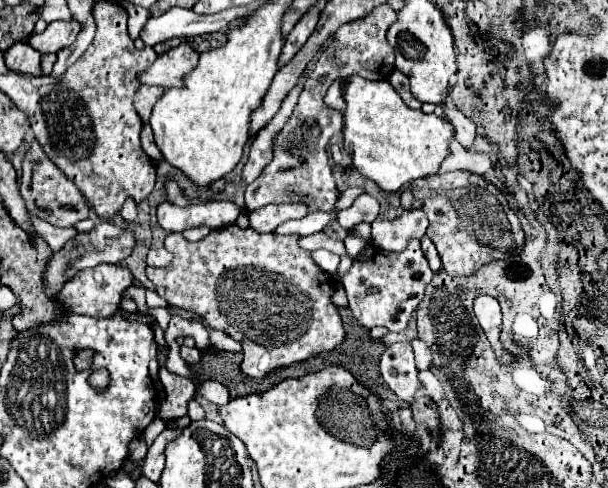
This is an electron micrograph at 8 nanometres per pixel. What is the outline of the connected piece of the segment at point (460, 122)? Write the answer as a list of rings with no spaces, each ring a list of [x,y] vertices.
[[[442,105],[442,111],[444,111],[444,117],[454,125],[456,129],[456,141],[462,145],[462,147],[470,147],[472,145],[472,139],[476,137],[476,125],[472,119],[464,117],[458,109],[446,109],[446,105]]]

